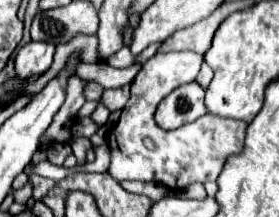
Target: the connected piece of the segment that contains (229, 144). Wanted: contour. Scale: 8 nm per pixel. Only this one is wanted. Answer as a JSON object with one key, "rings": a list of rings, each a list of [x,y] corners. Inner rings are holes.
{"rings":[[[192,51],[170,52],[152,56],[132,80],[132,96],[122,110],[118,124],[110,130],[108,146],[112,162],[108,172],[118,182],[142,180],[166,186],[172,192],[182,192],[194,182],[216,180],[224,160],[230,154],[242,152],[246,140],[246,124],[242,120],[220,118],[204,114],[202,118],[184,124],[176,130],[164,130],[156,124],[154,114],[158,104],[174,88],[196,80],[204,61],[203,56]]]}

